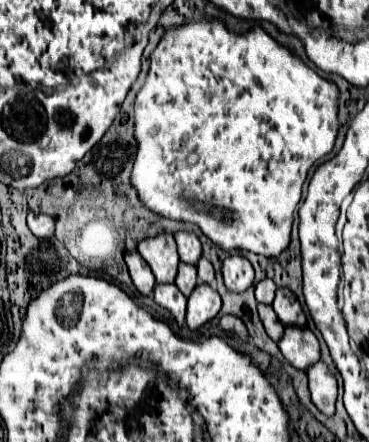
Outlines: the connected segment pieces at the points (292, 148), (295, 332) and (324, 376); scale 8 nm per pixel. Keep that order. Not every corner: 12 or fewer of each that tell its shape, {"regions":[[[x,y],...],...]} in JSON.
{"regions":[[[260,27],[168,29],[132,185],[276,257],[338,89]],[[288,325],[278,347],[296,369],[320,359],[308,327]],[[326,363],[308,369],[312,403],[334,415],[336,377]]]}

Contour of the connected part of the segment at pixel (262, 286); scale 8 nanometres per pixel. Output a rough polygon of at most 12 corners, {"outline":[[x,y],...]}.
{"outline":[[272,279],[256,283],[256,301],[272,303],[276,283]]}

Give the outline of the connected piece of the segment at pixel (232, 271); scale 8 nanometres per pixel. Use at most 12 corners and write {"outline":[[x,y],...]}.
{"outline":[[242,255],[222,263],[226,287],[246,291],[254,281],[254,269]]}

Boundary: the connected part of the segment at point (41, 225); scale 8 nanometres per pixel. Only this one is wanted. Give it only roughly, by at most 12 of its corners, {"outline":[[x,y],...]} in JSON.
{"outline":[[28,211],[28,227],[36,237],[54,235],[54,219]]}

